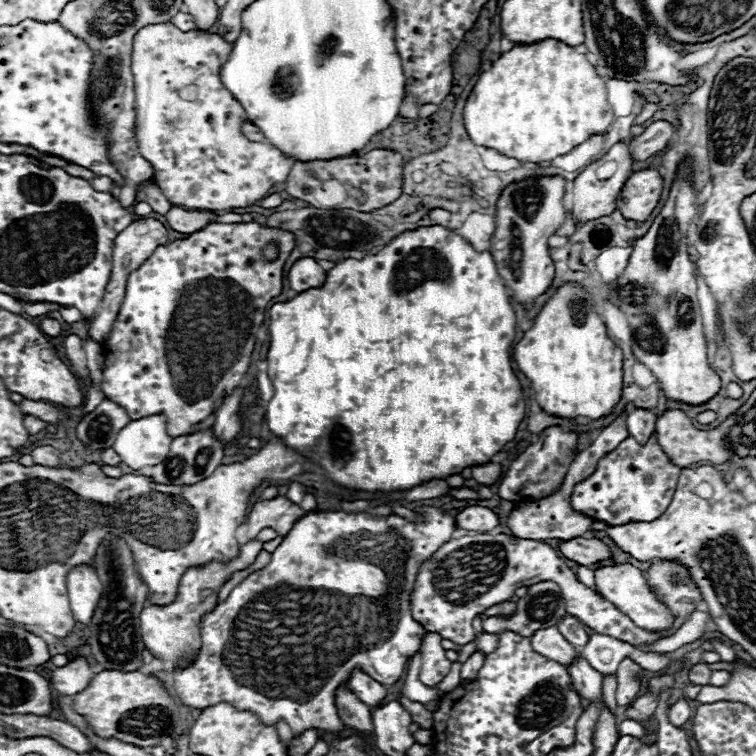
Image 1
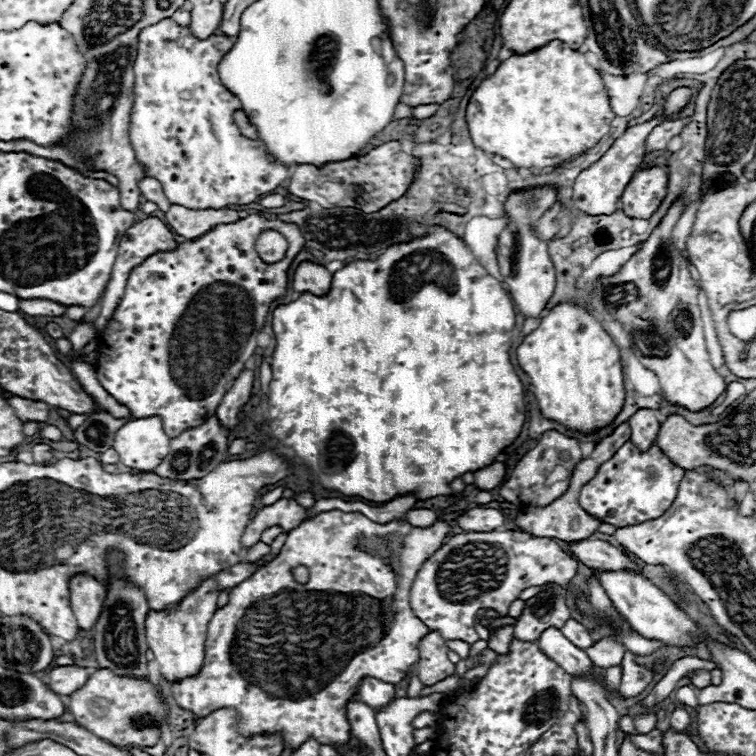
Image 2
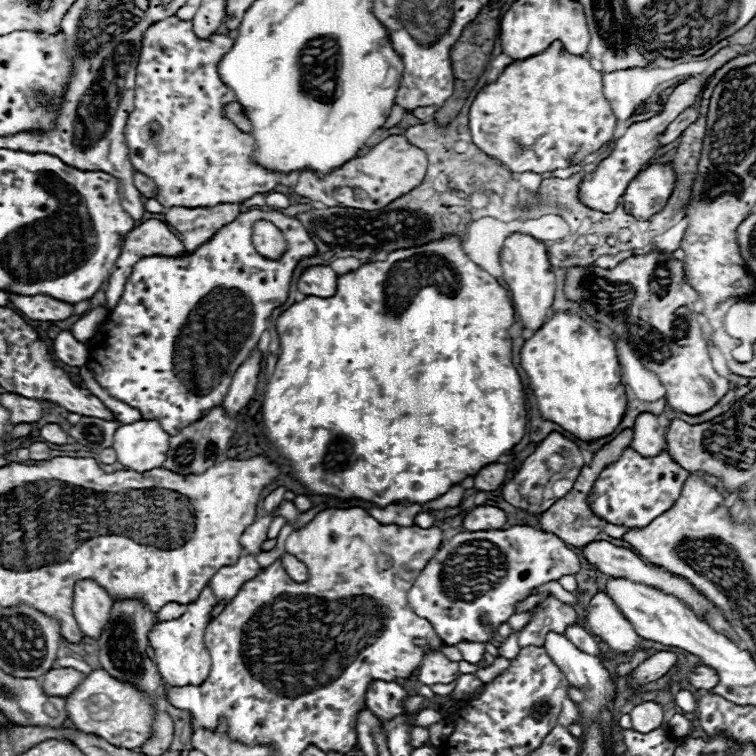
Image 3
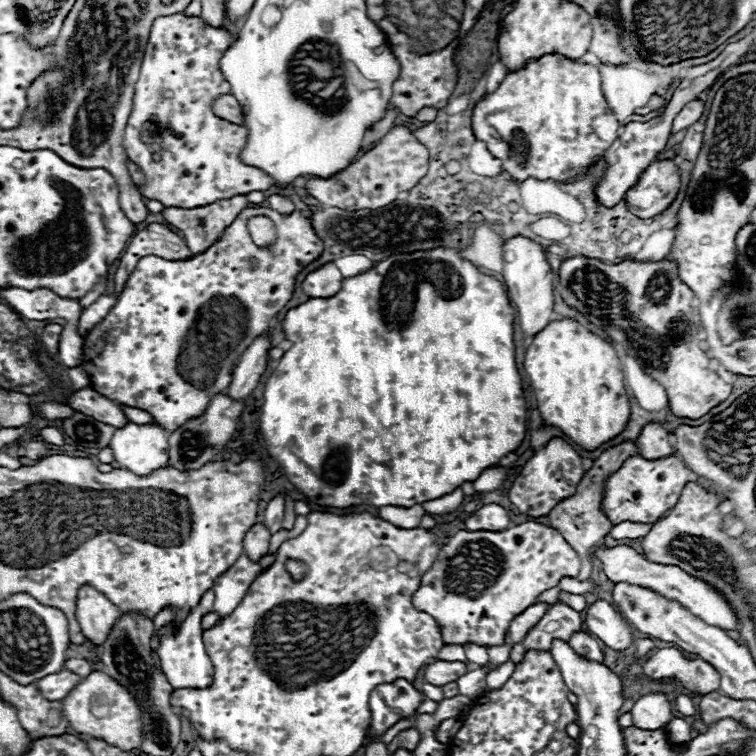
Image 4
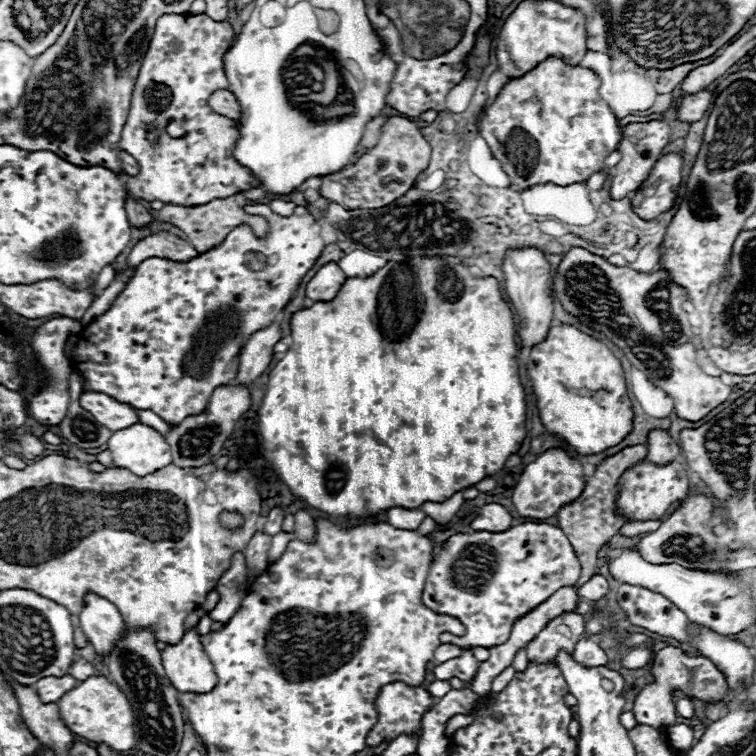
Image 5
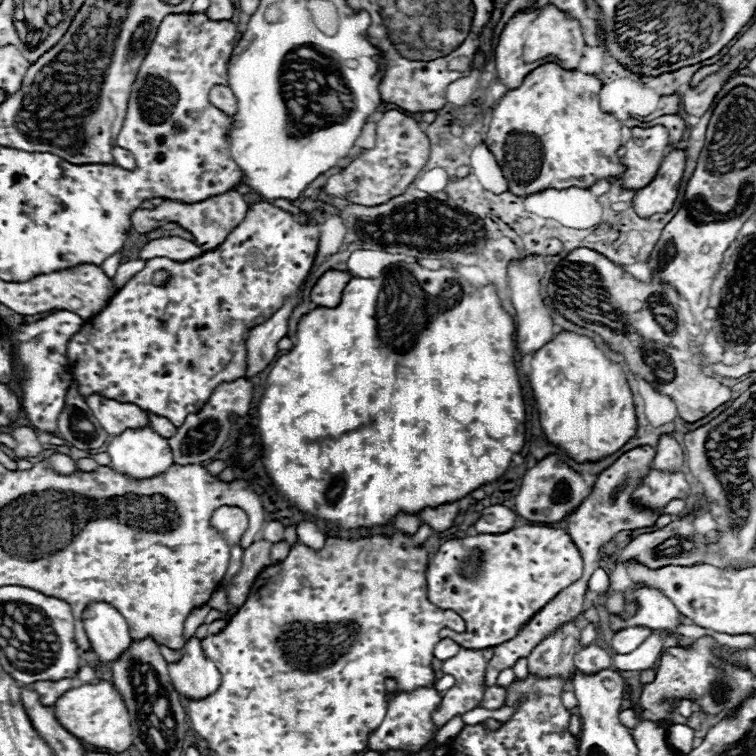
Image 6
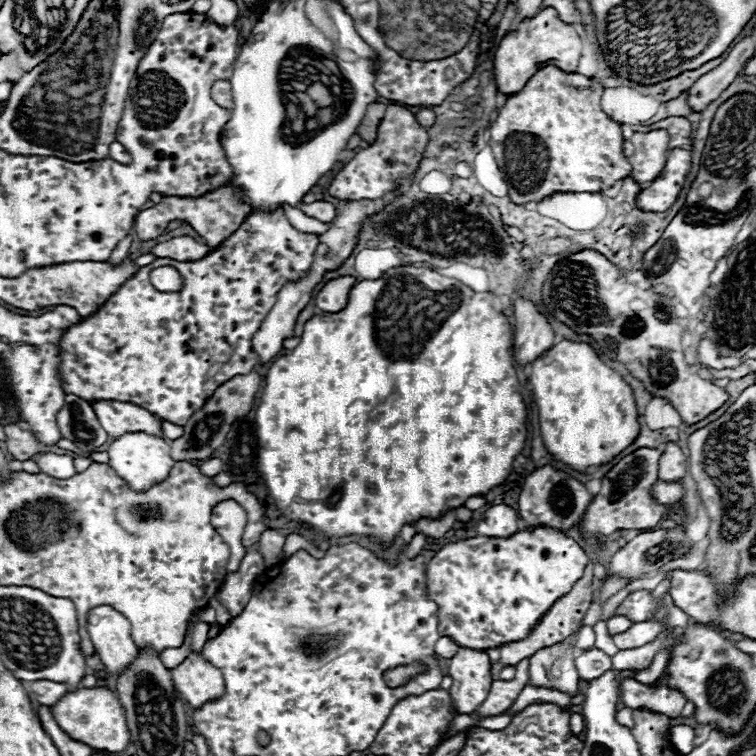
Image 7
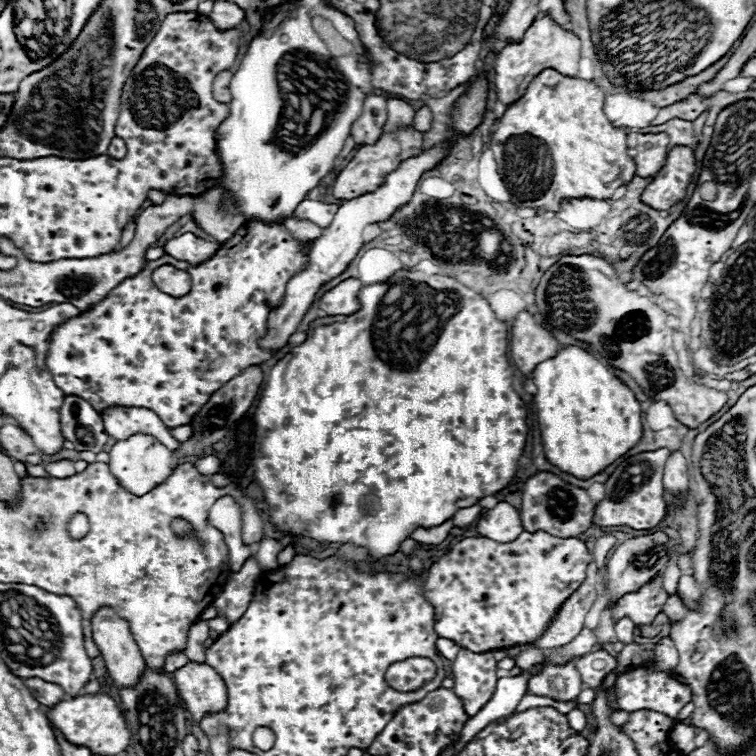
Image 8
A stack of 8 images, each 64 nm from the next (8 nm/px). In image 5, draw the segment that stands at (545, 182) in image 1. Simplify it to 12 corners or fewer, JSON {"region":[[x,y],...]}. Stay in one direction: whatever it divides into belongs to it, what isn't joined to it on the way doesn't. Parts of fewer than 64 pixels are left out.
{"region":[[538,248],[506,250],[504,288],[522,346],[552,324],[550,264]]}

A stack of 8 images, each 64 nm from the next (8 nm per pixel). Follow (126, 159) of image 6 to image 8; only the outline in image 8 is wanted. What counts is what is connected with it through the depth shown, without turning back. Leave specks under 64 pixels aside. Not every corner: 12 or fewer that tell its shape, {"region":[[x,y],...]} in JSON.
{"region":[[112,138],[108,156],[122,160],[126,144],[122,138]]}

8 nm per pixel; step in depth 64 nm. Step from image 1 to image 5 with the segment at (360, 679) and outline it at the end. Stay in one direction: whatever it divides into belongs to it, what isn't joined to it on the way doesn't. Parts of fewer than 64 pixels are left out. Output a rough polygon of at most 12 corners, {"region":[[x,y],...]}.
{"region":[[390,682],[376,696],[378,722],[366,744],[420,734],[434,698],[422,686]]}

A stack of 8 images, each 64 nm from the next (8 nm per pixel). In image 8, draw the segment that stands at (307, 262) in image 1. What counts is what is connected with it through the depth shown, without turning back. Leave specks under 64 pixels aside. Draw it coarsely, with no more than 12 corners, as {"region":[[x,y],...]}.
{"region":[[342,280],[324,292],[320,308],[330,316],[356,312],[362,282]]}

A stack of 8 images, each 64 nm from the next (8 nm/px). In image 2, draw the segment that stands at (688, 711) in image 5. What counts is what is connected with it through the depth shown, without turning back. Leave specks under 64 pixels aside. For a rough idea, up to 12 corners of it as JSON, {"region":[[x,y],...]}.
{"region":[[692,686],[676,690],[678,702],[684,706],[698,706],[698,690]]}

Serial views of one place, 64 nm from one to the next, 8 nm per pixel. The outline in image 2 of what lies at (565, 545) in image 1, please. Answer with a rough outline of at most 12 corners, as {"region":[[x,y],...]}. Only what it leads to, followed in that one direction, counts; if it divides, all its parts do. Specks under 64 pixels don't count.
{"region":[[580,540],[568,552],[594,570],[638,570],[604,540]]}

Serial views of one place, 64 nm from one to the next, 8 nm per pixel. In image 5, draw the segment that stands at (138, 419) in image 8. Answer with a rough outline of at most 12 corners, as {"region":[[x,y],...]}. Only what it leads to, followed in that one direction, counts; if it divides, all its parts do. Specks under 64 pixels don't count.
{"region":[[82,392],[80,406],[112,432],[138,422],[136,410],[100,392]]}

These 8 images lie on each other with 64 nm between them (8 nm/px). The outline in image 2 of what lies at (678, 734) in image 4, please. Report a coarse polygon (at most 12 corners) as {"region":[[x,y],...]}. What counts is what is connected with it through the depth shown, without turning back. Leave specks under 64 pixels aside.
{"region":[[682,706],[670,716],[672,728],[684,732],[690,724],[690,714]]}

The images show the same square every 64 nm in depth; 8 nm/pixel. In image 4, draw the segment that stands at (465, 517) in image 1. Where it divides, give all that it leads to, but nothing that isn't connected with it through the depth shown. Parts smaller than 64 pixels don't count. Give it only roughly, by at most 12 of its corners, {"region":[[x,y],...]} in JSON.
{"region":[[498,504],[478,508],[466,530],[506,530],[508,512]]}

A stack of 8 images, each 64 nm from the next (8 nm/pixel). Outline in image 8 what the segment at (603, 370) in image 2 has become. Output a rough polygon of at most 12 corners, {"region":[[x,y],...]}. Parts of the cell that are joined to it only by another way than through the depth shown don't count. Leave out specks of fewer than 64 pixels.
{"region":[[584,348],[534,368],[544,454],[582,480],[642,438],[634,392]]}

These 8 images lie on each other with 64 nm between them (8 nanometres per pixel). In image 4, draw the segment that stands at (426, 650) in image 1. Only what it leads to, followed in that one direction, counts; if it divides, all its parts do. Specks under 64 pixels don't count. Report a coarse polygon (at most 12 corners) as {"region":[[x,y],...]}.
{"region":[[432,660],[426,664],[424,680],[445,685],[466,674],[464,662]]}

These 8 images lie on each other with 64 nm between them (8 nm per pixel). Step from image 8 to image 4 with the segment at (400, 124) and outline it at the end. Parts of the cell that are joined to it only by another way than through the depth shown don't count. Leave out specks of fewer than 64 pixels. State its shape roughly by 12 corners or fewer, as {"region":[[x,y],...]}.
{"region":[[394,126],[370,152],[304,190],[376,210],[426,176],[428,150]]}

